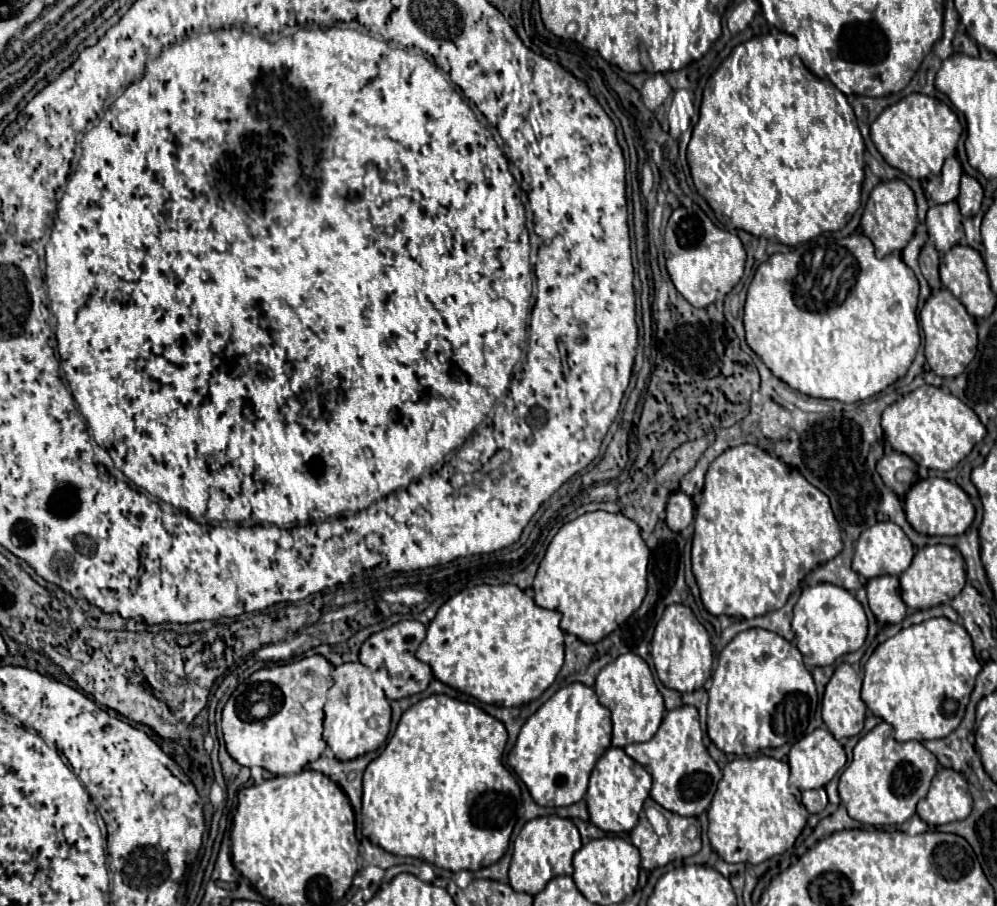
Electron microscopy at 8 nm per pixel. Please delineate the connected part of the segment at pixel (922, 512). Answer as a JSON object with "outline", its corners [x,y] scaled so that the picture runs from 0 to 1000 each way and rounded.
{"outline":[[[928,528],[916,534],[916,539],[908,547],[908,567],[912,578],[922,587],[930,592],[960,592],[966,589],[976,572],[978,561],[972,552],[972,547],[958,534],[948,528]]]}

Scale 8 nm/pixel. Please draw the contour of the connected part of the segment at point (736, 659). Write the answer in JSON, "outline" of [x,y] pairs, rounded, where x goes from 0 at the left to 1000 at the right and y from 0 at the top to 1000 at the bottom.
{"outline":[[[753,693],[739,700],[721,722],[719,740],[715,742],[715,757],[711,762],[709,810],[715,821],[727,832],[755,832],[763,826],[779,826],[789,819],[799,819],[807,812],[811,790],[819,779],[819,762],[813,742],[805,733],[803,720],[777,698]]]}

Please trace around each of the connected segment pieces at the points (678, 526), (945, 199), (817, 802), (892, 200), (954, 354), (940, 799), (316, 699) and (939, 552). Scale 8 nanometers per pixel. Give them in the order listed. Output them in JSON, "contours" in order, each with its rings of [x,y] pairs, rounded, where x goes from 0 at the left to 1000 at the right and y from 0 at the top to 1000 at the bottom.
{"contours":[[[[683,541],[675,543],[669,554],[669,581],[675,587],[687,585],[695,576],[695,552]]],[[[950,174],[943,192],[931,200],[929,214],[940,225],[949,225],[960,220],[962,215],[962,196],[966,185],[960,174]]],[[[821,870],[807,872],[803,885],[807,887],[807,892],[809,892],[813,898],[819,898],[819,896],[823,896],[823,894],[830,889],[831,883],[827,871]]],[[[906,199],[882,201],[872,216],[868,232],[866,232],[866,241],[864,241],[866,258],[870,263],[874,263],[876,272],[878,272],[878,280],[882,285],[886,285],[898,276],[906,276],[910,272],[910,267],[916,263],[918,249],[920,249],[918,212]]],[[[944,318],[940,325],[936,325],[928,333],[922,349],[924,349],[926,369],[928,369],[930,402],[944,417],[962,415],[978,395],[978,386],[980,386],[980,360],[976,349],[972,349],[968,338],[950,318]]],[[[944,848],[936,859],[930,879],[922,885],[920,898],[930,909],[942,912],[970,903],[974,892],[976,881],[970,861],[954,848]]],[[[316,722],[254,742],[234,762],[222,788],[222,808],[228,830],[242,845],[262,845],[276,857],[298,854],[316,841],[328,826],[324,815],[324,781],[328,762],[334,757],[332,740],[332,731]]],[[[938,600],[926,603],[918,609],[914,625],[904,634],[904,660],[912,671],[928,673],[954,664],[968,647],[968,620],[960,605]]]]}

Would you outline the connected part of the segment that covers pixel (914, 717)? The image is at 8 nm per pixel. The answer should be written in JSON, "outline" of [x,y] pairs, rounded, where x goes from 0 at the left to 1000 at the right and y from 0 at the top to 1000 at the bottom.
{"outline":[[[934,682],[880,713],[868,733],[864,770],[878,790],[896,801],[902,819],[948,815],[968,790],[982,740],[970,695],[950,682]]]}

